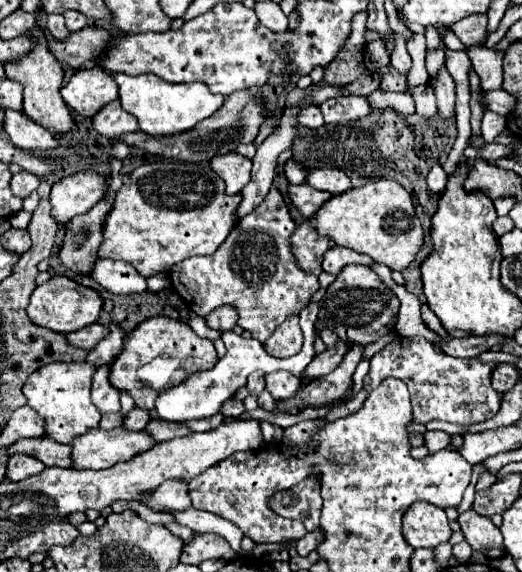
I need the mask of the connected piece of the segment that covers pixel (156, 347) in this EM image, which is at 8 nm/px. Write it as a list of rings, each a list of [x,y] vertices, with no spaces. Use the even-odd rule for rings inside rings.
[[[152,317],[148,321],[142,321],[126,339],[124,339],[124,349],[122,353],[114,359],[112,367],[110,367],[110,383],[122,391],[128,391],[134,397],[136,407],[140,409],[152,409],[154,407],[154,399],[158,395],[160,389],[168,389],[178,385],[188,373],[194,371],[202,371],[202,369],[210,369],[212,365],[216,365],[218,357],[214,351],[214,345],[210,339],[202,339],[198,337],[190,325],[178,321],[178,319],[170,319],[170,317]],[[156,357],[164,357],[164,359],[174,359],[174,371],[164,371],[166,383],[164,381],[154,381],[154,383],[146,383],[138,377],[138,369],[150,361],[154,361]]]

